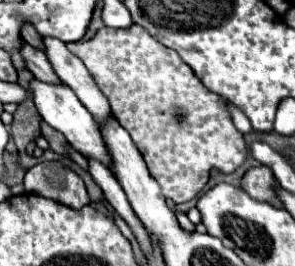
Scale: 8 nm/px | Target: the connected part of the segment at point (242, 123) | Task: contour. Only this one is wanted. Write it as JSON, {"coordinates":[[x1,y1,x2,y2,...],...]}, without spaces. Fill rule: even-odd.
{"coordinates":[[228,102,228,106,230,106,230,112,232,112,232,116,234,116,234,126,242,132,242,134,248,134,248,132,252,132,252,126,250,126,250,120,236,108,236,106,232,106,230,102]]}

